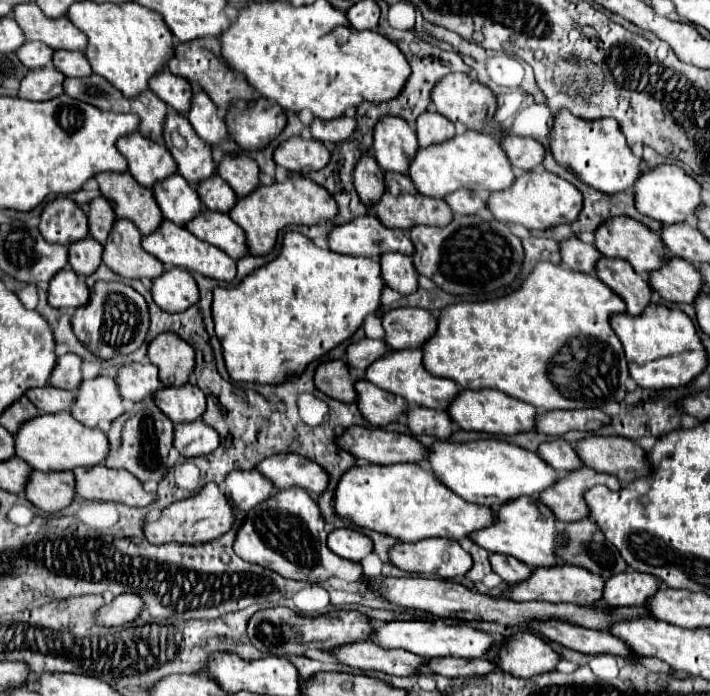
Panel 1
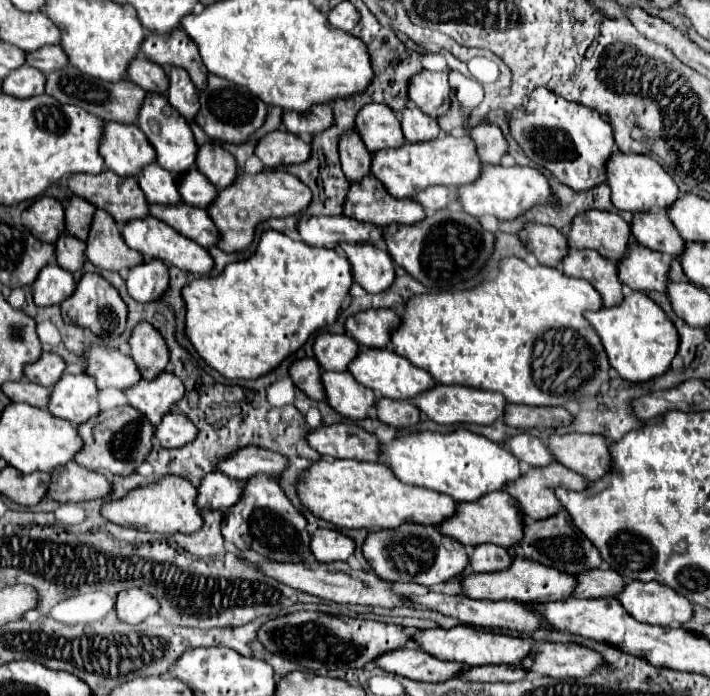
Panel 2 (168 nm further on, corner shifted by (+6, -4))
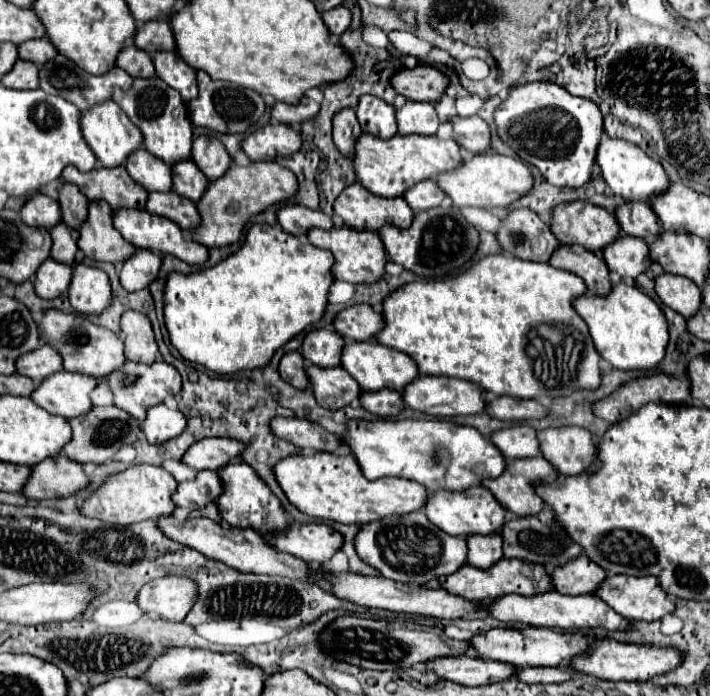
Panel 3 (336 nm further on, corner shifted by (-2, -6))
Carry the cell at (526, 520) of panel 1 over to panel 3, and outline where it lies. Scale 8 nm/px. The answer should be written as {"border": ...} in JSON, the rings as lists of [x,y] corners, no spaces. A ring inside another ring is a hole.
{"border":[[[473,486],[465,492],[433,492],[429,500],[425,502],[425,514],[427,518],[443,532],[451,536],[469,536],[473,532],[485,534],[485,532],[499,532],[505,524],[507,510],[493,498],[493,494],[487,488]]]}

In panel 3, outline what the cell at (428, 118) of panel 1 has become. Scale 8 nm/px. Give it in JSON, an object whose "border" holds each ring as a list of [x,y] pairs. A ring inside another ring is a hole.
{"border":[[[407,100],[403,108],[397,110],[397,132],[399,134],[435,134],[439,126],[437,112],[429,102]]]}

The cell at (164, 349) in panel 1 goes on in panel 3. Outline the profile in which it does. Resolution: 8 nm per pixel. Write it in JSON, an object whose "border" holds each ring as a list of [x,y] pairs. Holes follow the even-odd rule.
{"border":[[[127,310],[121,316],[121,334],[125,342],[125,356],[133,362],[149,364],[157,358],[157,342],[153,338],[151,322],[145,314]]]}

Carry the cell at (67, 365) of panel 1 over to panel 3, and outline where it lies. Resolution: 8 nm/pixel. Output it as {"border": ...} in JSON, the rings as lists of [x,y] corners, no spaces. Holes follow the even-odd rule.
{"border":[[[43,344],[35,352],[19,356],[15,368],[19,374],[29,376],[33,382],[41,382],[45,376],[61,370],[61,356],[53,348]]]}

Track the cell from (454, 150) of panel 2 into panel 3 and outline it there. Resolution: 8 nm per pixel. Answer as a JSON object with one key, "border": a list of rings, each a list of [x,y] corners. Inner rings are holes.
{"border":[[[361,134],[355,142],[353,160],[351,160],[355,176],[361,182],[361,186],[365,186],[375,196],[385,196],[385,198],[401,196],[405,188],[421,180],[435,178],[439,172],[453,170],[461,162],[463,162],[461,148],[455,140],[451,138],[441,140],[437,136],[421,136],[421,134],[407,134],[407,136],[395,134],[389,140],[381,140],[379,136],[371,136],[371,134]]]}

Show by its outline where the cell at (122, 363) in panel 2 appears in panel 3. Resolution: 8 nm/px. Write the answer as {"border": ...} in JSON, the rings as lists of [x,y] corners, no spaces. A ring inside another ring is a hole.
{"border":[[[57,308],[43,310],[41,320],[39,320],[39,332],[45,344],[49,344],[61,354],[63,368],[67,372],[83,372],[95,378],[103,378],[109,372],[113,372],[113,368],[119,368],[125,362],[121,336],[103,326],[89,322],[79,312],[63,312]]]}

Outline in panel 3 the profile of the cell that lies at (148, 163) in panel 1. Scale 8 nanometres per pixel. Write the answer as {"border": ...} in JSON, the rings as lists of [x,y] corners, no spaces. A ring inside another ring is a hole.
{"border":[[[105,100],[81,112],[81,132],[85,142],[89,144],[89,148],[103,166],[121,166],[125,156],[143,148],[139,128],[125,116],[125,112],[121,112],[121,108],[113,100]]]}

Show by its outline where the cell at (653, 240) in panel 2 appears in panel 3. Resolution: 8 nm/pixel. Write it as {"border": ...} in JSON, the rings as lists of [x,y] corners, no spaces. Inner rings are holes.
{"border":[[[623,202],[615,208],[615,218],[623,234],[637,236],[647,244],[651,244],[659,234],[657,216],[647,202]]]}

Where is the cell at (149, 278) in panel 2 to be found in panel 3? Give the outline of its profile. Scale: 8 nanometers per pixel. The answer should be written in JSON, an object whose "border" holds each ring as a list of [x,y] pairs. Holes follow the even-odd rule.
{"border":[[[135,248],[135,252],[123,262],[119,270],[119,282],[129,292],[147,288],[151,280],[155,280],[159,266],[161,266],[161,256],[157,252]]]}

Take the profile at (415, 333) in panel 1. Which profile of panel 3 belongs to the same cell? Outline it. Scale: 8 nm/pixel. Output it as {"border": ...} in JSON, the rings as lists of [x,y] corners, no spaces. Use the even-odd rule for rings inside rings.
{"border":[[[353,304],[335,316],[333,328],[345,342],[365,342],[383,328],[383,314],[367,304]]]}

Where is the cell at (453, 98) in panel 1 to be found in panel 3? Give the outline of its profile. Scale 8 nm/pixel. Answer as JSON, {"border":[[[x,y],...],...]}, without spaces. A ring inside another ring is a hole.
{"border":[[[419,64],[415,68],[397,70],[389,78],[389,84],[397,90],[397,94],[405,96],[407,100],[435,104],[447,90],[449,82],[437,68]]]}

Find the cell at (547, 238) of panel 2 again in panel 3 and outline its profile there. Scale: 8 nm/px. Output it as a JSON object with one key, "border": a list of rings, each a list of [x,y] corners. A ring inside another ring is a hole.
{"border":[[[527,208],[511,210],[507,218],[501,220],[495,238],[503,254],[513,254],[531,262],[547,262],[549,254],[559,246],[549,226]]]}

